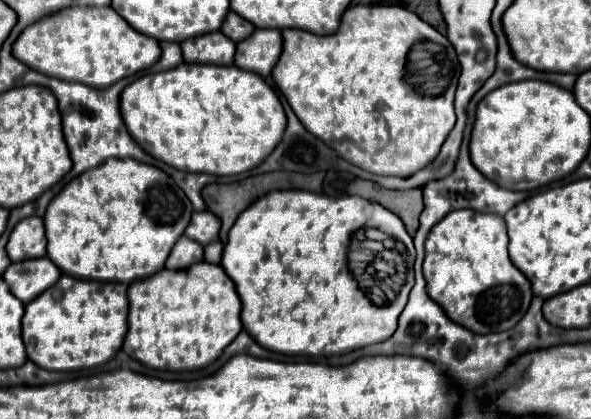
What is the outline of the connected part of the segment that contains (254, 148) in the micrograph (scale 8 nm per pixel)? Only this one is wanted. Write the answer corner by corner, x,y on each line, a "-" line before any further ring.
182,63
176,69
144,75
130,83
120,97
124,123
134,141
152,157
192,173
238,175
258,167
280,143
286,115
276,91
256,73
240,71
240,67
220,67
202,63

